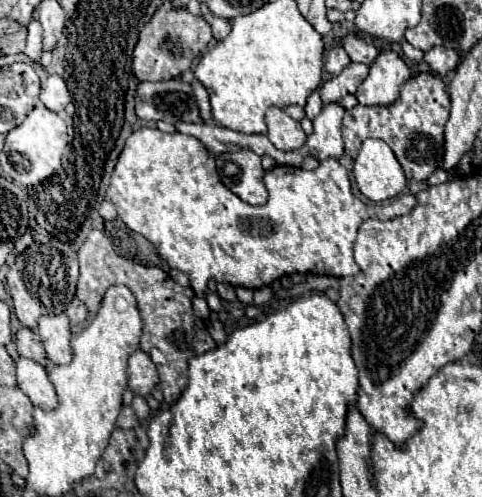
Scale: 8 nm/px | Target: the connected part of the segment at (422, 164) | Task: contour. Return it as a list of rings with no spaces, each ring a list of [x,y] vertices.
[[[419,72],[401,84],[399,98],[389,106],[361,106],[345,110],[343,118],[343,140],[345,154],[355,158],[365,138],[381,138],[395,152],[399,164],[405,170],[407,180],[423,182],[443,162],[445,140],[443,130],[449,118],[449,92],[439,76]]]

